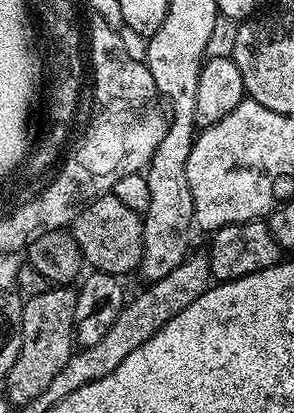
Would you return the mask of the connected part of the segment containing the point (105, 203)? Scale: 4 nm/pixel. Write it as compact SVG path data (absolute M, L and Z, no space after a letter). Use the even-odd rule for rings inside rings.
M111 195L97 197L89 205L77 211L71 232L79 247L84 264L98 273L122 275L138 268L141 264L143 247L142 214L131 211L119 199Z

